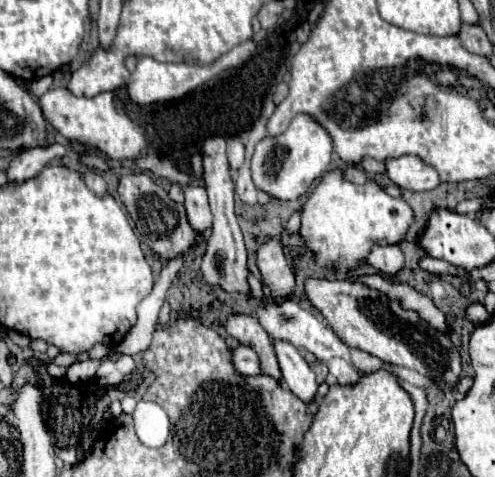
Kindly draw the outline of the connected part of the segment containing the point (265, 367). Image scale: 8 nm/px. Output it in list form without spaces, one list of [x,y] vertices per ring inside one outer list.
[[[230,315],[226,321],[226,331],[236,337],[242,345],[248,345],[260,357],[260,367],[264,375],[280,379],[280,367],[270,343],[270,335],[260,327],[258,319],[252,315]]]

